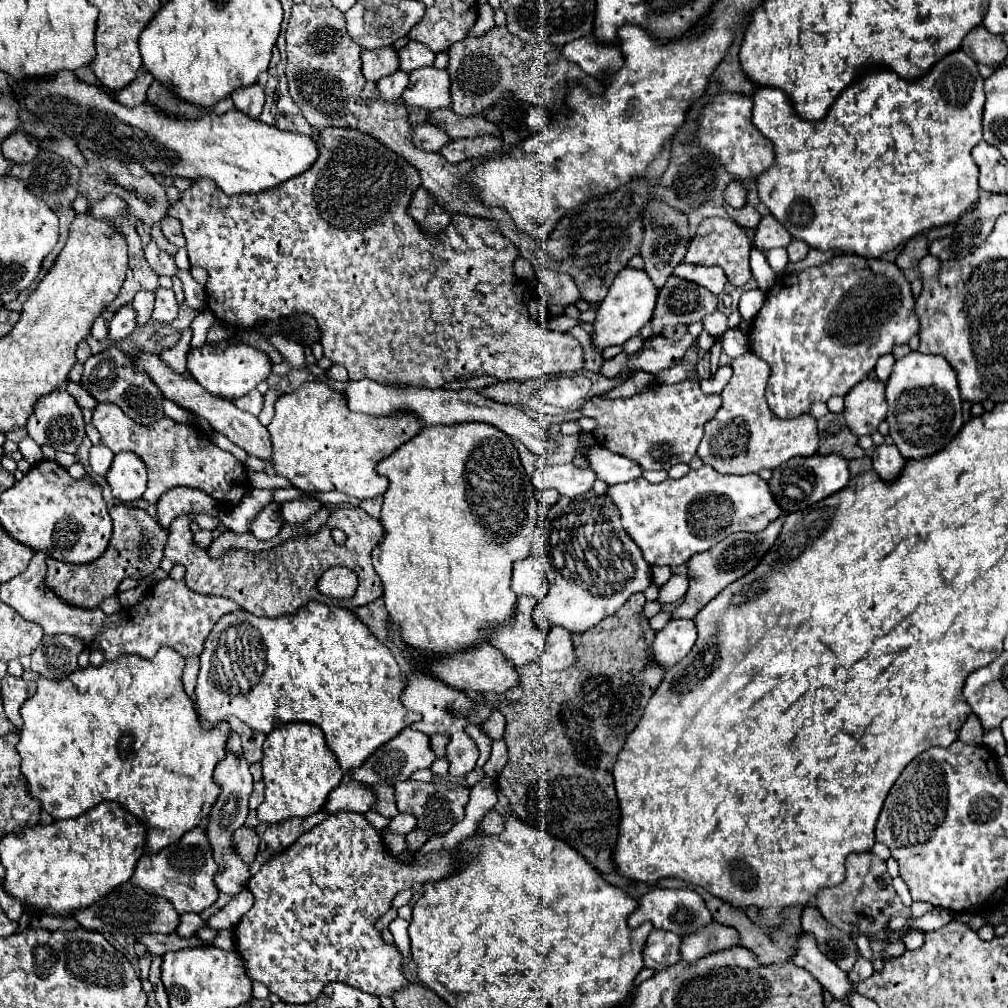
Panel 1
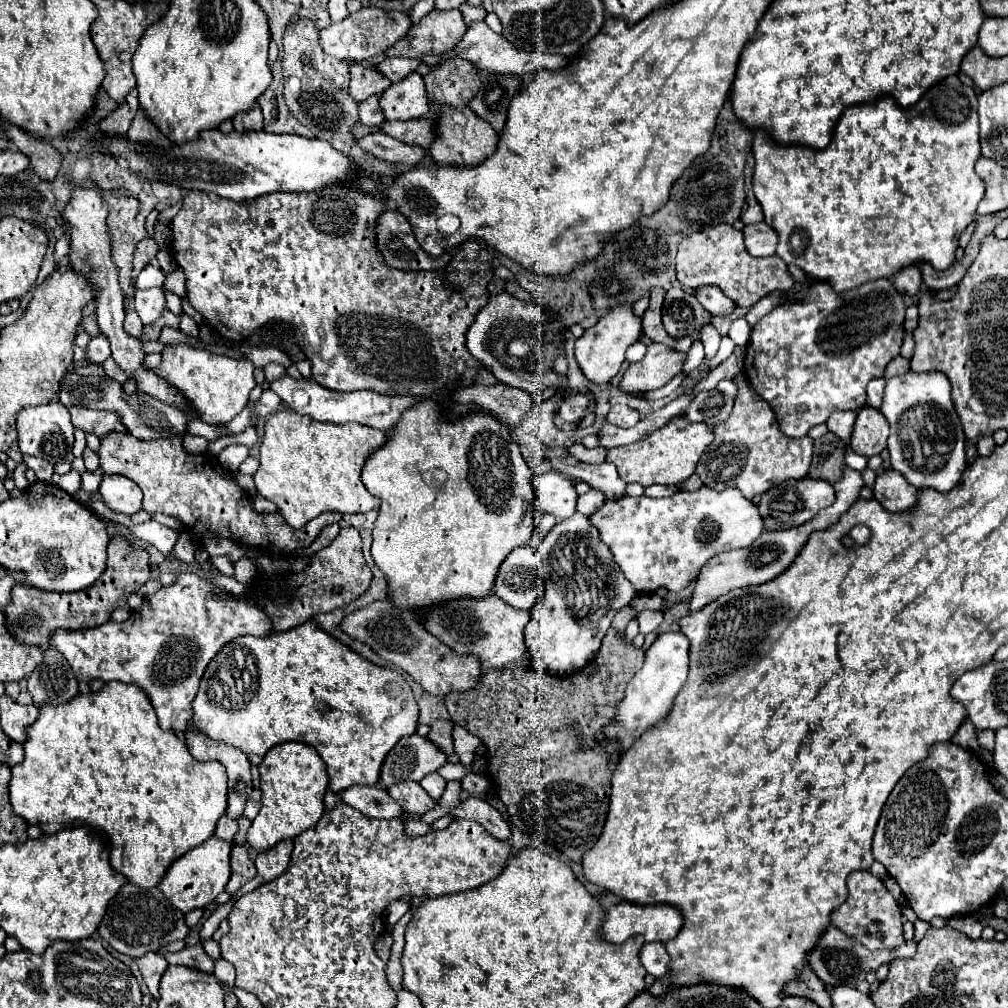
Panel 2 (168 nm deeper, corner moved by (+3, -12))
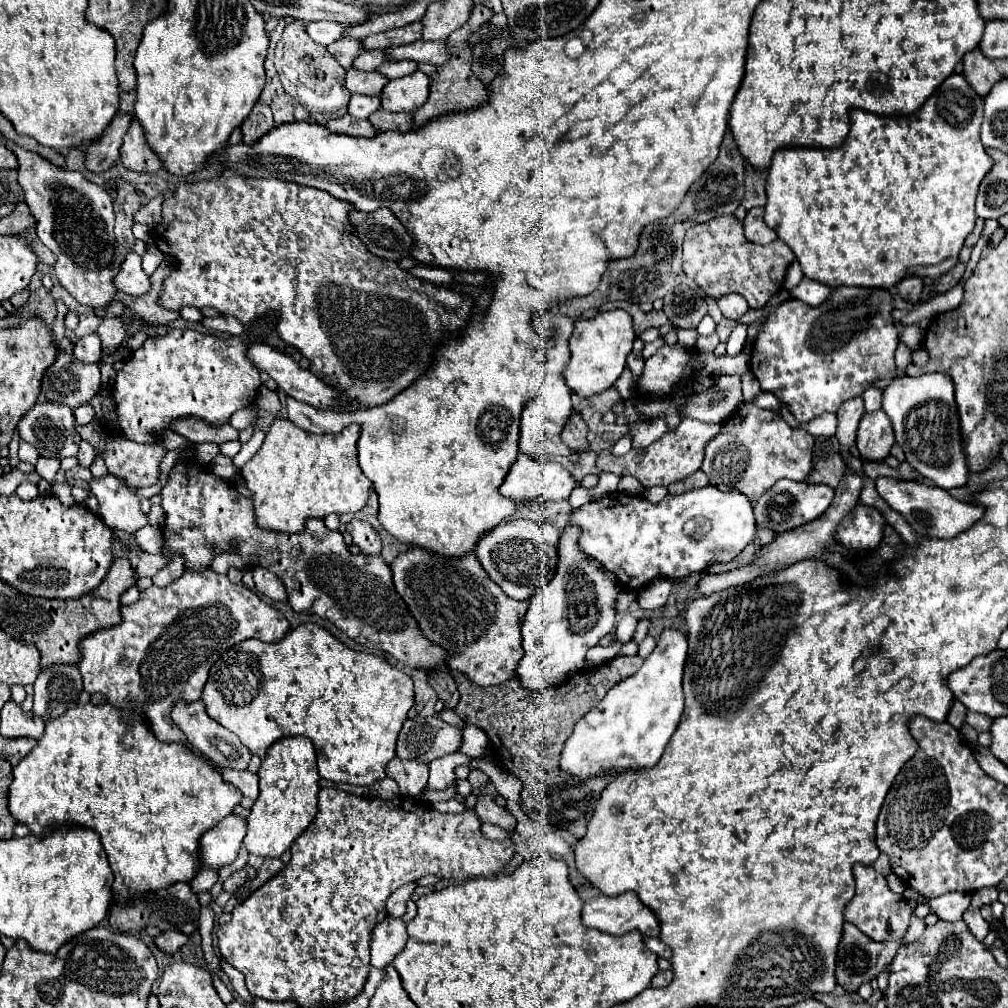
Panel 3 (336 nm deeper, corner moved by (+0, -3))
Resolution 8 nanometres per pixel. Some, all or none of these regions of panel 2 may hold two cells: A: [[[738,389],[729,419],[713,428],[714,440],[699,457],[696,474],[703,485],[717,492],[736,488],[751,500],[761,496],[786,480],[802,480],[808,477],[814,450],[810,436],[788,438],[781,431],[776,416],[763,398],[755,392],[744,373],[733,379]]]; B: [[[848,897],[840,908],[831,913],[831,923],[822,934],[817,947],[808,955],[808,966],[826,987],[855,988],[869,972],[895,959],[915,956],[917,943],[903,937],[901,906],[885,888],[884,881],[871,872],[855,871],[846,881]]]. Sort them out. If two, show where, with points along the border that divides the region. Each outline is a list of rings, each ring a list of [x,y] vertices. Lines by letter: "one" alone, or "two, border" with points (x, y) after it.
A: one
B: two, border (832, 925), (857, 939), (869, 949), (895, 947), (906, 941)

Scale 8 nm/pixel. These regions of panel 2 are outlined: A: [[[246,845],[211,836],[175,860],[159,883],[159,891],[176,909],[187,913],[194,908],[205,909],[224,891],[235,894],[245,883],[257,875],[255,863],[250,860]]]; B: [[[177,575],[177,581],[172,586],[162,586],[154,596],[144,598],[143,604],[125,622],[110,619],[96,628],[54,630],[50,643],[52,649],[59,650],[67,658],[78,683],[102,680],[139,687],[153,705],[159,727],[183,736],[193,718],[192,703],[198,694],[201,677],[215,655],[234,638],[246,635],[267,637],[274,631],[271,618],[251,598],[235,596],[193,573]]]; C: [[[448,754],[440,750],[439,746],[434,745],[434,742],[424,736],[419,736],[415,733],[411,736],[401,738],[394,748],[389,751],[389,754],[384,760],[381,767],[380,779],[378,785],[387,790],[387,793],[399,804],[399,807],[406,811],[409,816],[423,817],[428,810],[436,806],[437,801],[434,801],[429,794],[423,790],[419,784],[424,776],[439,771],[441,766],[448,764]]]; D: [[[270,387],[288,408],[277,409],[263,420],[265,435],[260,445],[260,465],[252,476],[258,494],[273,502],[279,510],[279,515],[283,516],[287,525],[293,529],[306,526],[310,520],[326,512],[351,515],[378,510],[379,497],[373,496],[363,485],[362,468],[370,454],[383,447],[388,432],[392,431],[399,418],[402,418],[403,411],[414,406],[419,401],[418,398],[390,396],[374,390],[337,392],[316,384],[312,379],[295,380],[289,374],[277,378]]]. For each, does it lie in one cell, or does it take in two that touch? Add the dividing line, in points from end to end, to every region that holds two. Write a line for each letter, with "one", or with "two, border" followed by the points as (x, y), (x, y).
A: two, border (234, 844), (230, 851), (229, 878), (224, 885), (225, 890)
B: one
C: two, border (418, 782), (404, 779), (397, 781), (386, 789)
D: two, border (288, 408), (309, 415), (313, 419), (336, 424), (356, 421), (387, 433)

